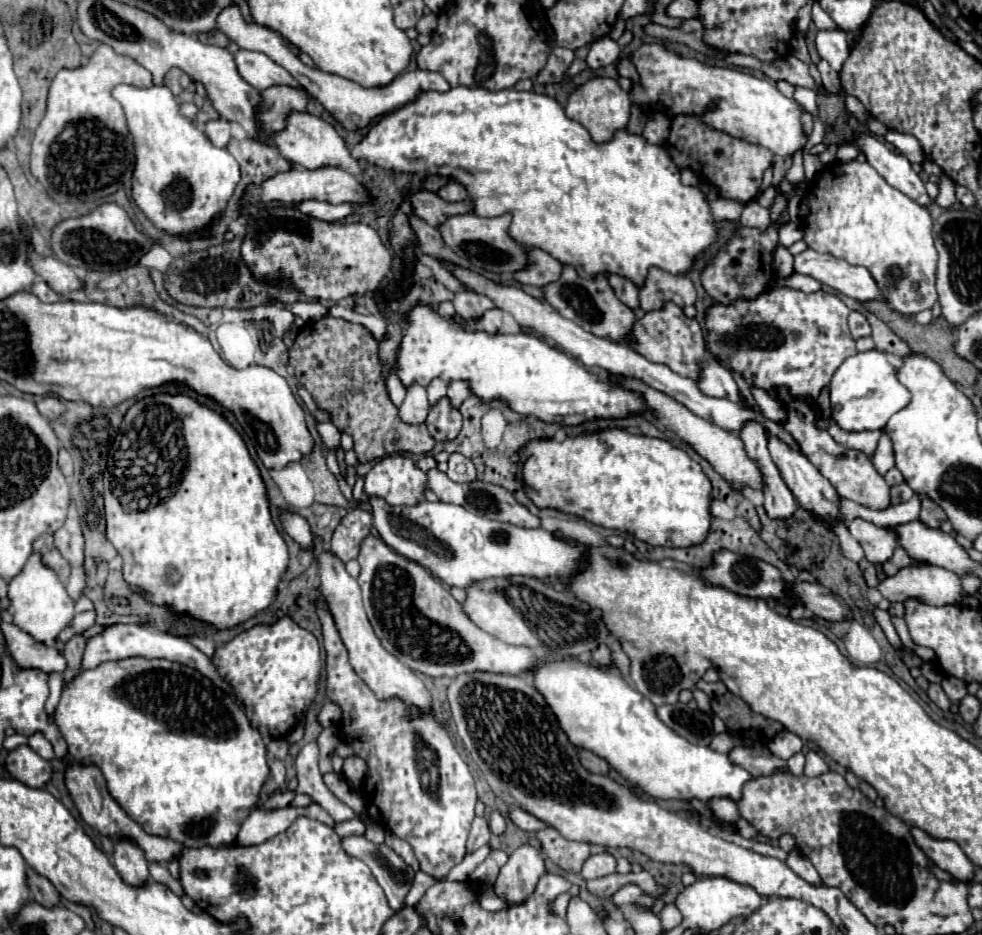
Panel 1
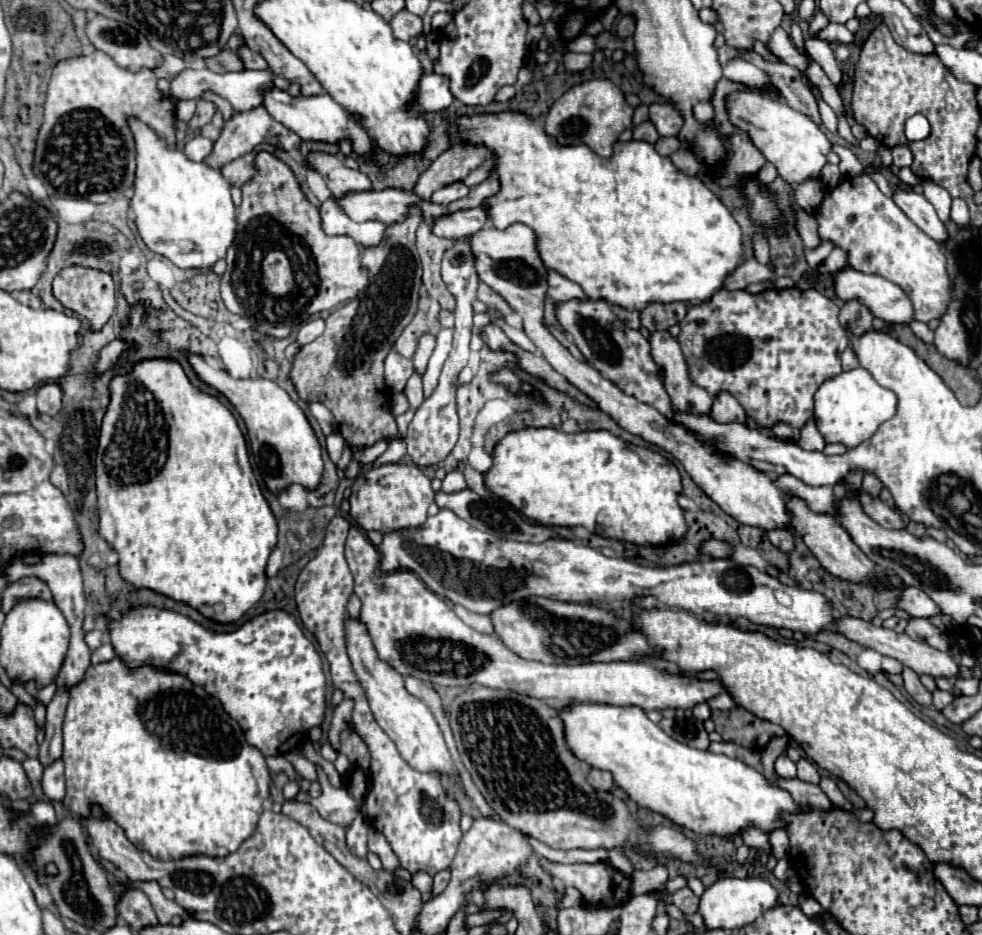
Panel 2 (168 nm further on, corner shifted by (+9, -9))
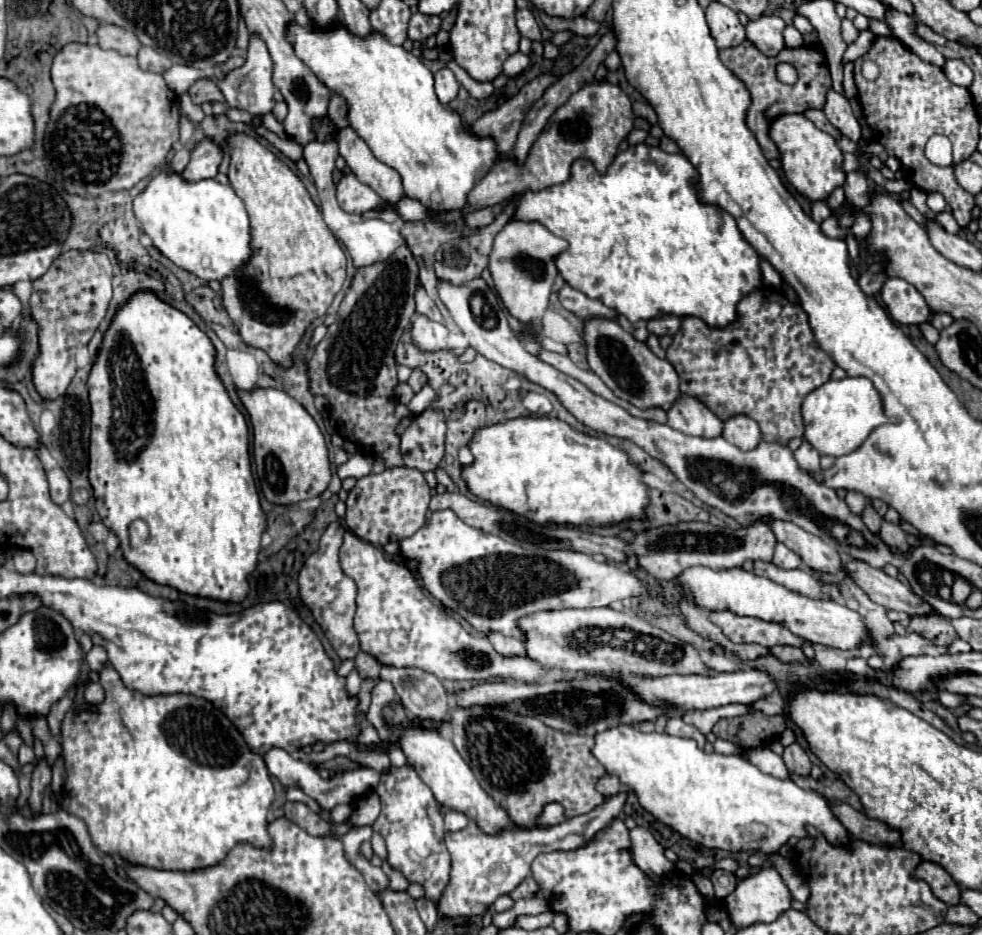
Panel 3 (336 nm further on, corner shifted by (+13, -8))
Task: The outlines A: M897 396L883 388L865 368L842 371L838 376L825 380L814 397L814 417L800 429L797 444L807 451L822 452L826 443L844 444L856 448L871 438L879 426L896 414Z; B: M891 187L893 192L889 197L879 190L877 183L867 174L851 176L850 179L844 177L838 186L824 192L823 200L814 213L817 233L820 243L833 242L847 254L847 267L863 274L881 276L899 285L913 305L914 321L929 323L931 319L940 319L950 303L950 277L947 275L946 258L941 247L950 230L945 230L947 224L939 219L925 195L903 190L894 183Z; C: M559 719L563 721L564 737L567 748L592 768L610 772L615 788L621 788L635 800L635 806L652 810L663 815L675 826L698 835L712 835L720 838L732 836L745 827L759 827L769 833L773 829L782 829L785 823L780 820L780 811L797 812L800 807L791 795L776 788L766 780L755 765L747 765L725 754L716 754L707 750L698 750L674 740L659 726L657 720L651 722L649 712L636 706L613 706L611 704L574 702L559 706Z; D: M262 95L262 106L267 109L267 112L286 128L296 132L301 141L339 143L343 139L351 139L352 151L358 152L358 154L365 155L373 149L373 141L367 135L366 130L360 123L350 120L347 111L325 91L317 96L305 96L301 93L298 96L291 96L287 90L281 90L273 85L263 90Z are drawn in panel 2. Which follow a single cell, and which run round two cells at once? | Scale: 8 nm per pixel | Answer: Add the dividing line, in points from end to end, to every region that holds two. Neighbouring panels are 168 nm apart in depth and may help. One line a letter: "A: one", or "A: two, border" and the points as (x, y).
A: two, border (814, 417), (815, 425), (826, 442)
B: two, border (890, 197), (918, 227), (940, 245)
C: one
D: one

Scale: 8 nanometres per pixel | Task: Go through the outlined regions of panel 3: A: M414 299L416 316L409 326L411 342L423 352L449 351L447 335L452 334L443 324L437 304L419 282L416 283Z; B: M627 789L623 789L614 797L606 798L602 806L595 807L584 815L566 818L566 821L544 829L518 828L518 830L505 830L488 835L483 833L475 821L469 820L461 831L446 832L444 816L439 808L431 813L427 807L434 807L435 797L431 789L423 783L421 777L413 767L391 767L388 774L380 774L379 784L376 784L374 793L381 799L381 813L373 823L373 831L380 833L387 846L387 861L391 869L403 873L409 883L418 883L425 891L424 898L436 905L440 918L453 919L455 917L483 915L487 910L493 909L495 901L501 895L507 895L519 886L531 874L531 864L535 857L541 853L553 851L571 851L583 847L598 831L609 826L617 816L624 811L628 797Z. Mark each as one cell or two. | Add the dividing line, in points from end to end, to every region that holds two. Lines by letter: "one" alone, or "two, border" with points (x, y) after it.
A: two, border (416, 314), (422, 313), (428, 318), (441, 322)
B: two, border (446, 832), (444, 845), (449, 853), (449, 880), (442, 892), (437, 907)

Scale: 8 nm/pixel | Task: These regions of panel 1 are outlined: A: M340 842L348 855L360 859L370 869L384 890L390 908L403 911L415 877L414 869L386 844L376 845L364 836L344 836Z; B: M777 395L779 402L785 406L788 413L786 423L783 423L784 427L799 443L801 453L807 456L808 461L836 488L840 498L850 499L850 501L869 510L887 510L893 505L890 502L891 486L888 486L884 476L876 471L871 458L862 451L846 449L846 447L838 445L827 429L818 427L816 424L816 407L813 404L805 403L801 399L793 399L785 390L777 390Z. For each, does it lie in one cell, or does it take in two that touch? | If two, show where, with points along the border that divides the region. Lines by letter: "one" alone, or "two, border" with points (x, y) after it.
A: one
B: one

